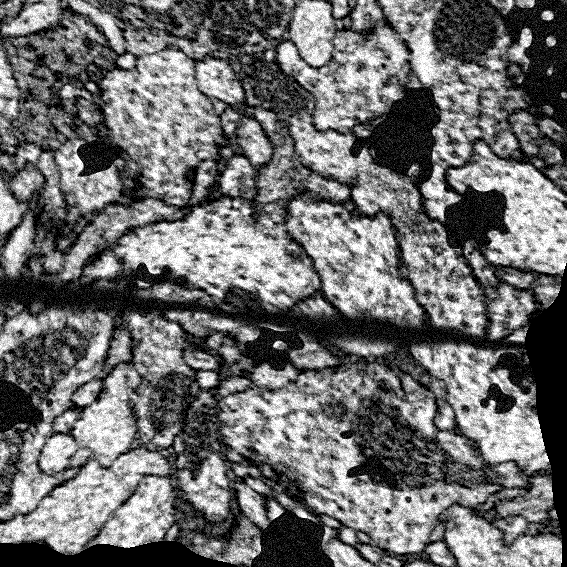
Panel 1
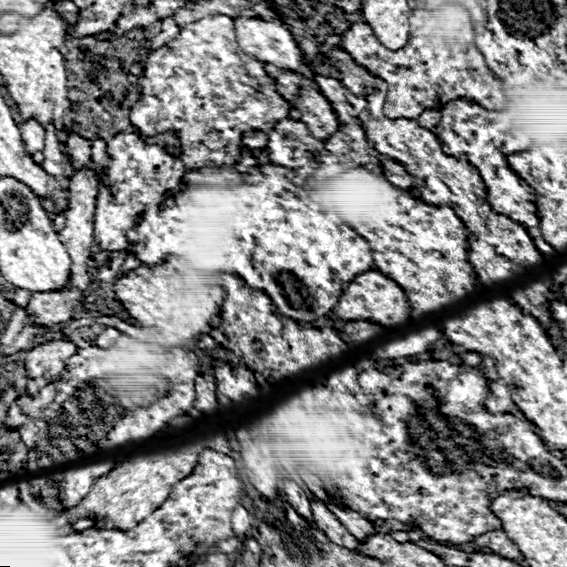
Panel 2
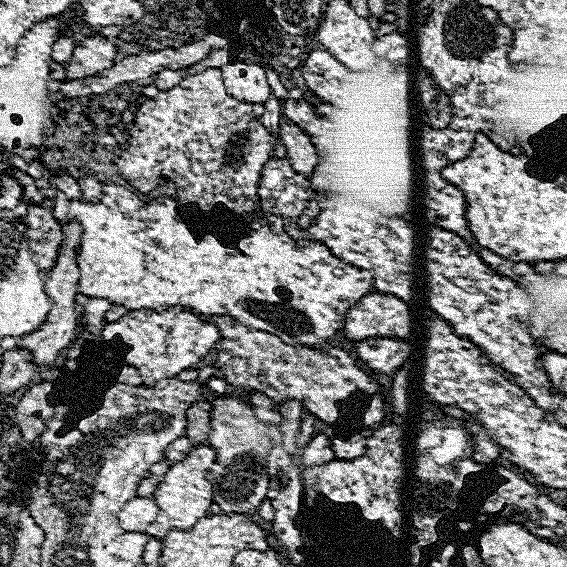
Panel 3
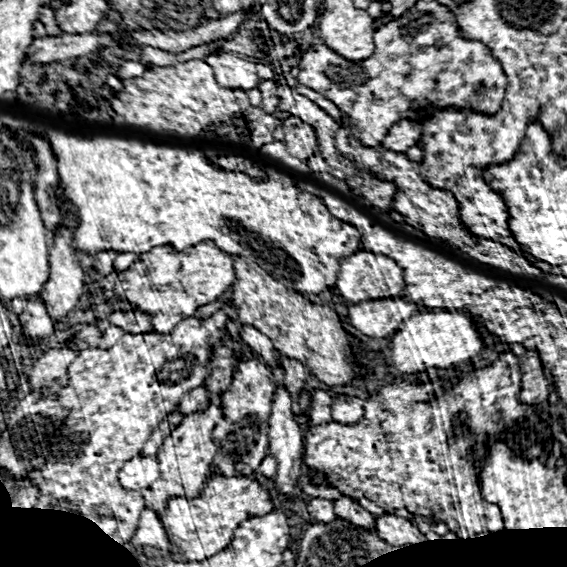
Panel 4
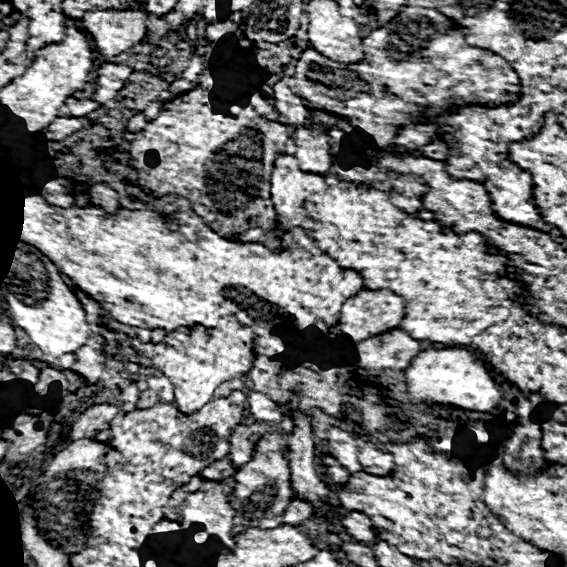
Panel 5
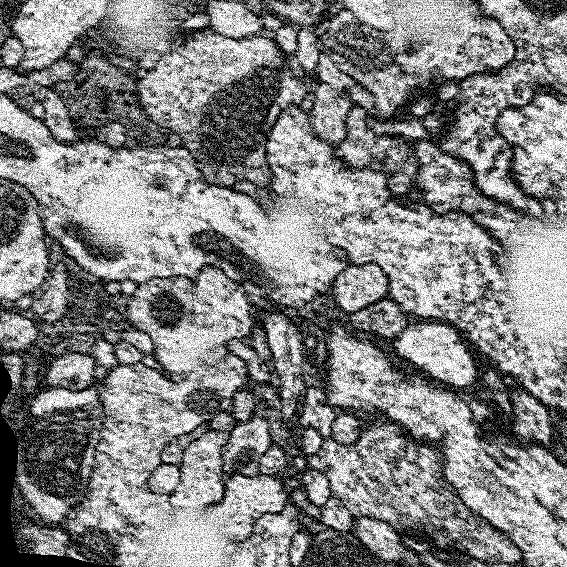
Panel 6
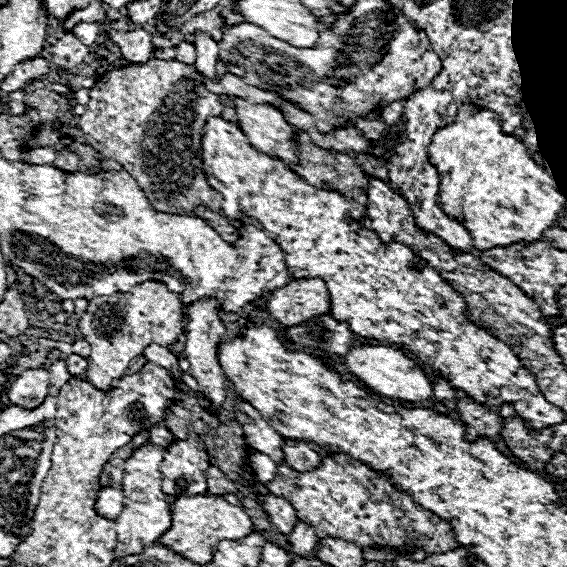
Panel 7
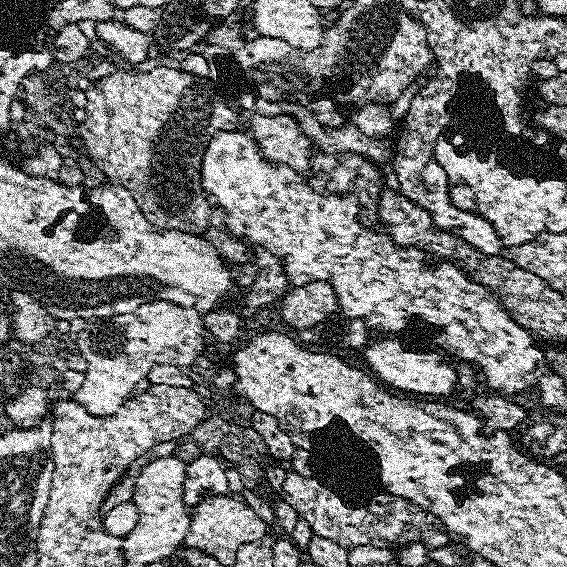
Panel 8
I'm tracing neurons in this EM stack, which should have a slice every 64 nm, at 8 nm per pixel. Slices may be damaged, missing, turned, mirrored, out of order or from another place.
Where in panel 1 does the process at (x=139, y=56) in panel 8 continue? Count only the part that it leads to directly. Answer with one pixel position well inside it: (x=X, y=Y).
(x=215, y=78)

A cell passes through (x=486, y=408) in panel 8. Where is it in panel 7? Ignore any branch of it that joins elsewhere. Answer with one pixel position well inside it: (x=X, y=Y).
(x=479, y=421)

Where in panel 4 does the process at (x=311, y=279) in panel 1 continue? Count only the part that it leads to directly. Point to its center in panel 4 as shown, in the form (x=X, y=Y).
(x=138, y=194)

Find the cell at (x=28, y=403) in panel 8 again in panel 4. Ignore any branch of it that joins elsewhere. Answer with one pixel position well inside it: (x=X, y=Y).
(x=50, y=368)

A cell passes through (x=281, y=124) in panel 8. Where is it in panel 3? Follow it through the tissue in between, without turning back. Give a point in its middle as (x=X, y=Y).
(x=301, y=154)

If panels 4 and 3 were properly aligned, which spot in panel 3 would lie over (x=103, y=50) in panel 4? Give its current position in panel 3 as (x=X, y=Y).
(x=120, y=82)

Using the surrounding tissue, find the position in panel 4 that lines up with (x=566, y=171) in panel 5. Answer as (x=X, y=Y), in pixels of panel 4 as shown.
(x=538, y=198)

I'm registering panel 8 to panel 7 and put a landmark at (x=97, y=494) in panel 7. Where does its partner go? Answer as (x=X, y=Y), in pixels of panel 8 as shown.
(x=103, y=515)

